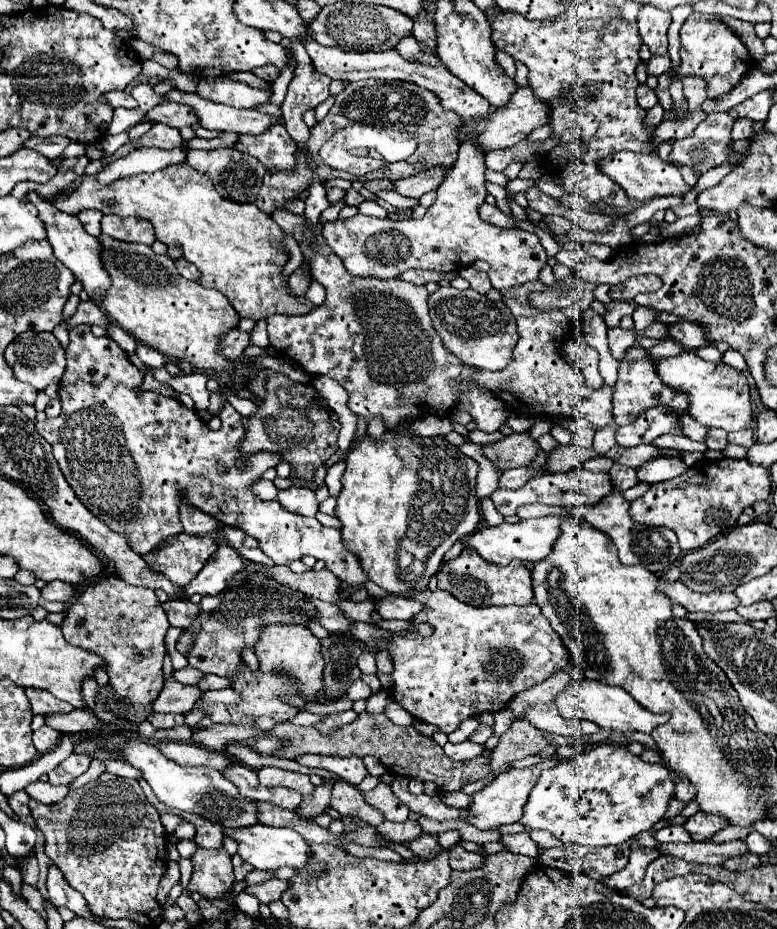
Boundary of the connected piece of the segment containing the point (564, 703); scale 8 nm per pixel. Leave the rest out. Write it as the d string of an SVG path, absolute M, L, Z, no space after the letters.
M583 680L581 684L569 682L565 692L561 692L555 698L555 706L557 706L557 710L561 712L563 718L591 720L601 728L611 728L611 730L617 730L617 732L639 730L643 734L651 734L657 726L661 726L669 720L669 714L653 714L653 712L645 710L625 690L621 690L617 686L607 686L607 684L595 682L595 680Z

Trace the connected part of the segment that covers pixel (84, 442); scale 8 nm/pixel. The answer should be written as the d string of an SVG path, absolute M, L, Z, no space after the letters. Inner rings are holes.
M75 326L69 330L67 370L63 374L59 390L63 412L59 418L35 422L37 432L51 444L53 456L59 462L59 468L77 498L113 532L125 536L131 550L137 550L137 554L147 554L167 536L183 532L183 526L179 522L179 490L185 490L187 500L195 508L215 516L227 526L241 528L245 534L257 538L259 548L275 564L301 560L301 556L309 554L317 560L323 560L327 568L347 584L365 584L369 580L365 578L357 556L345 550L345 544L341 542L341 532L337 528L325 528L315 518L289 514L277 502L263 502L251 492L251 484L257 482L269 466L275 468L281 458L271 452L259 452L249 456L245 470L239 470L235 466L235 458L239 456L237 444L239 440L243 440L245 428L243 416L229 402L224 402L224 408L219 413L221 428L213 432L197 416L195 410L187 410L175 398L161 396L159 392L143 392L141 396L135 396L133 386L139 386L141 380L143 372L129 360L127 352L121 350L115 340L111 340L109 336L93 336L89 326ZM217 462L225 462L229 472L221 474L217 470Z

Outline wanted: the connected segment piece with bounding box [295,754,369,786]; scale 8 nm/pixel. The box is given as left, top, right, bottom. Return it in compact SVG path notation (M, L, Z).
M305 754L305 756L297 756L295 758L297 764L307 766L307 768L325 768L333 774L337 774L339 778L343 778L349 784L361 784L365 780L365 776L369 774L363 760L357 756L349 756L349 758L337 758L337 756L315 756L315 754Z

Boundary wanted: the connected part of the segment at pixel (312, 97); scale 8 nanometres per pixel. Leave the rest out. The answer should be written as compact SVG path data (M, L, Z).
M295 42L291 52L299 60L299 64L295 70L295 78L289 84L285 102L281 104L281 114L283 114L283 122L285 122L289 136L301 148L305 148L305 142L309 140L309 128L303 122L303 112L319 106L323 100L327 100L331 96L329 94L331 80L325 74L319 74L311 66L309 56L301 42Z

